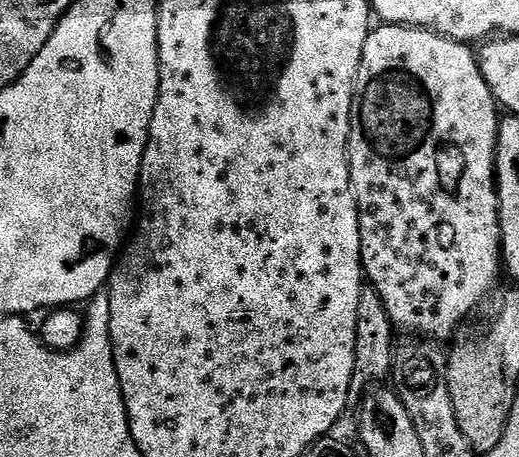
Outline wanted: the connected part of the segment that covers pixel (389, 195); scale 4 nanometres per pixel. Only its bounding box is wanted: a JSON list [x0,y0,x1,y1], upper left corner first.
[348,24,502,342]

